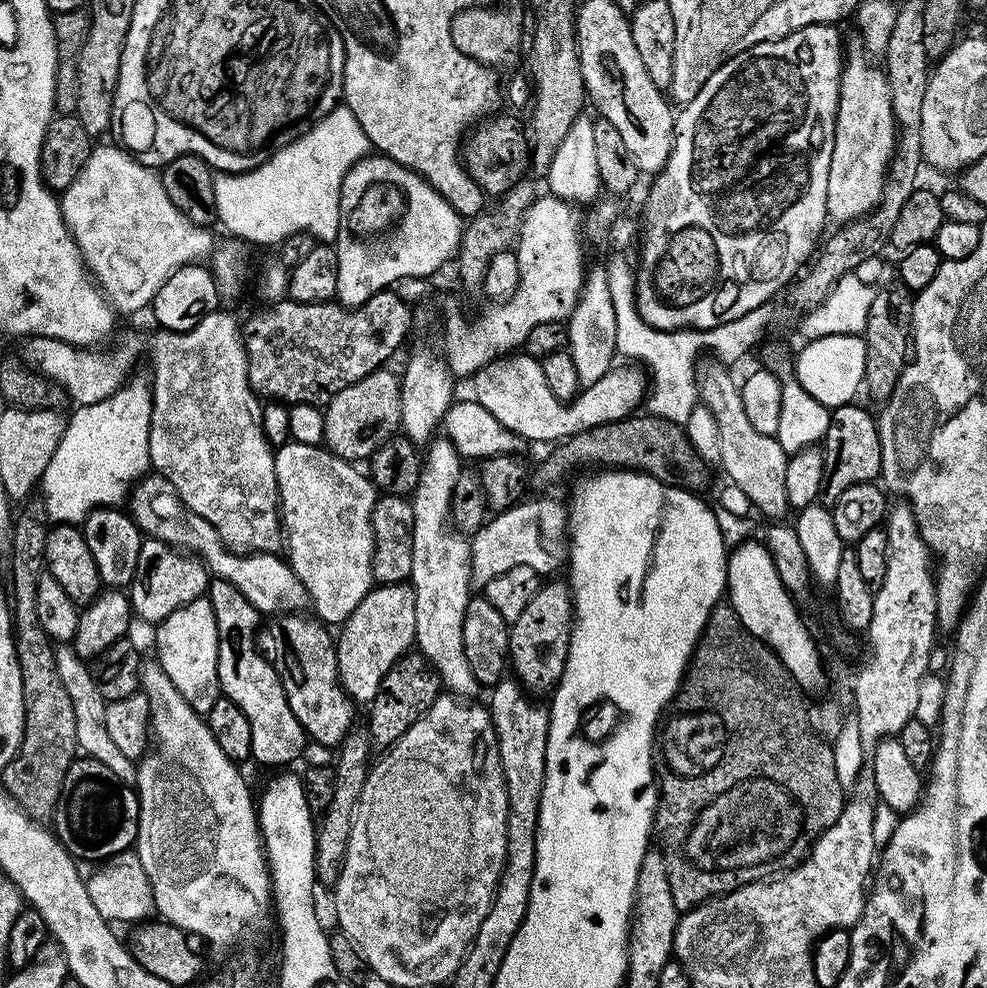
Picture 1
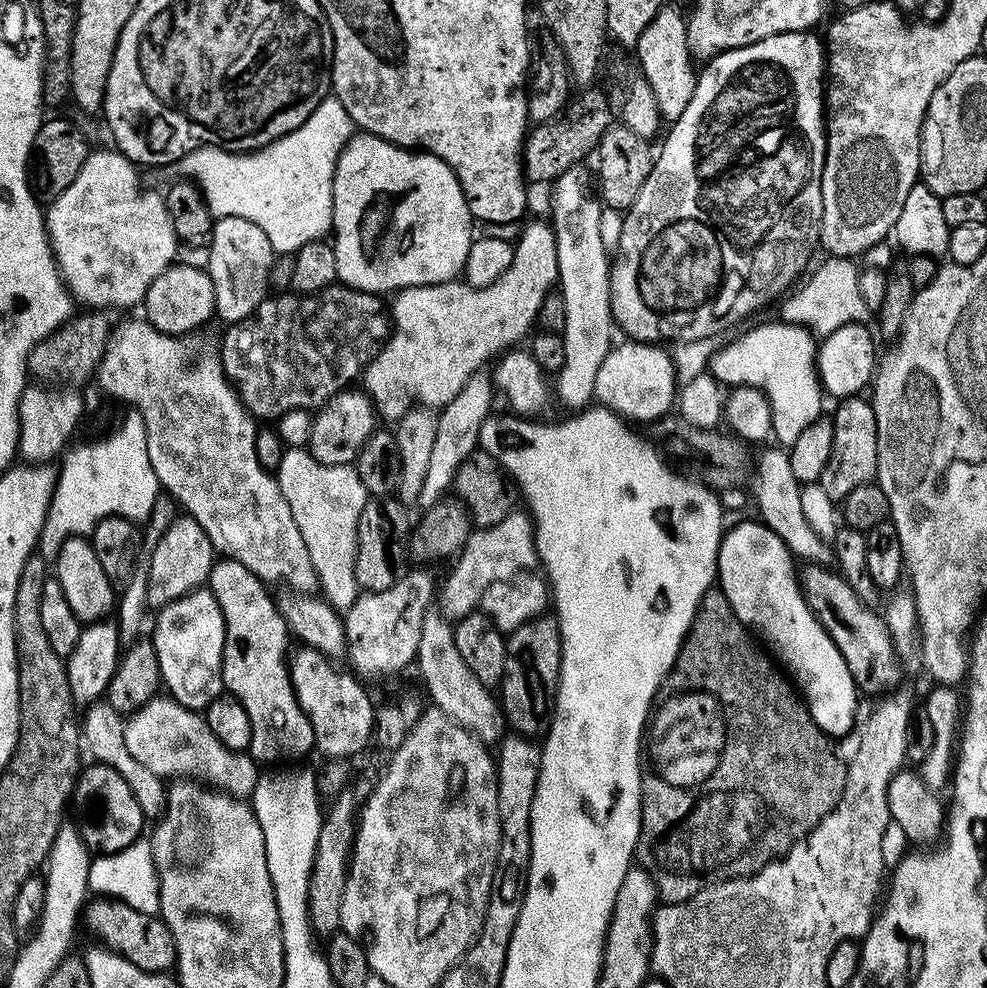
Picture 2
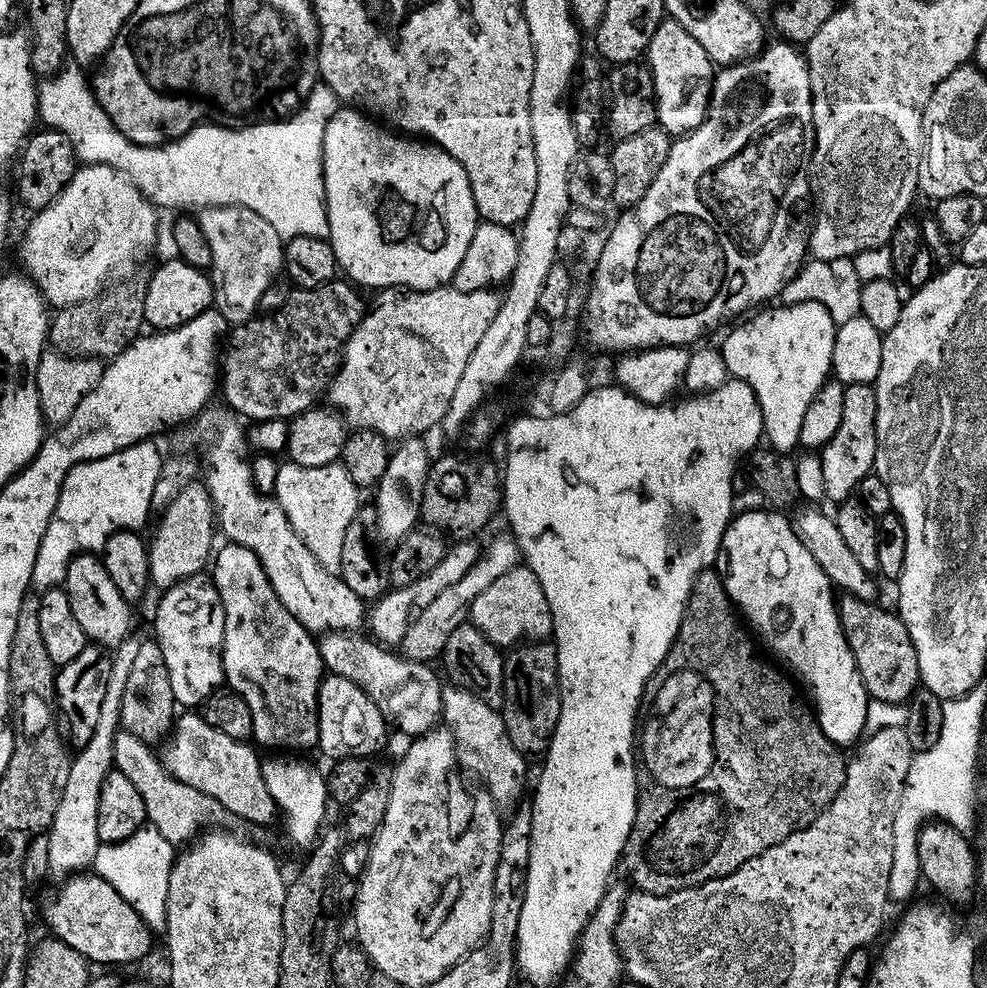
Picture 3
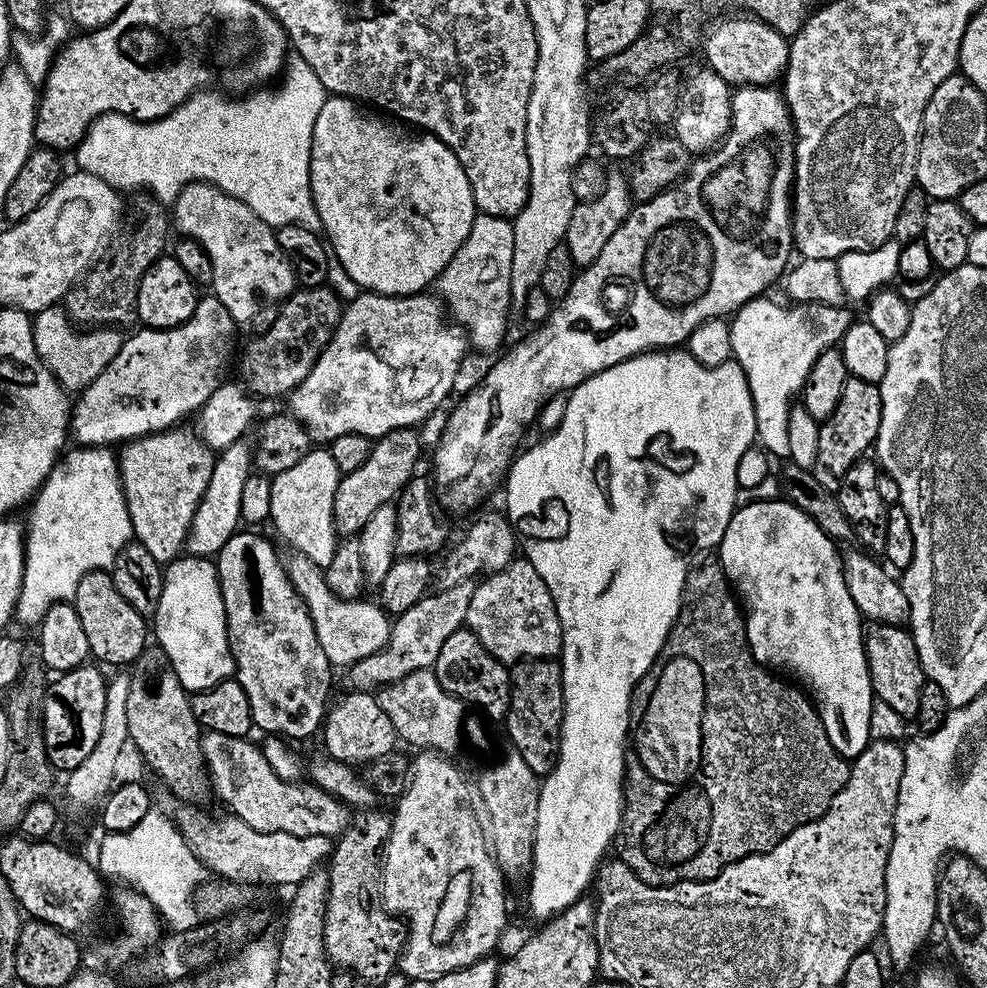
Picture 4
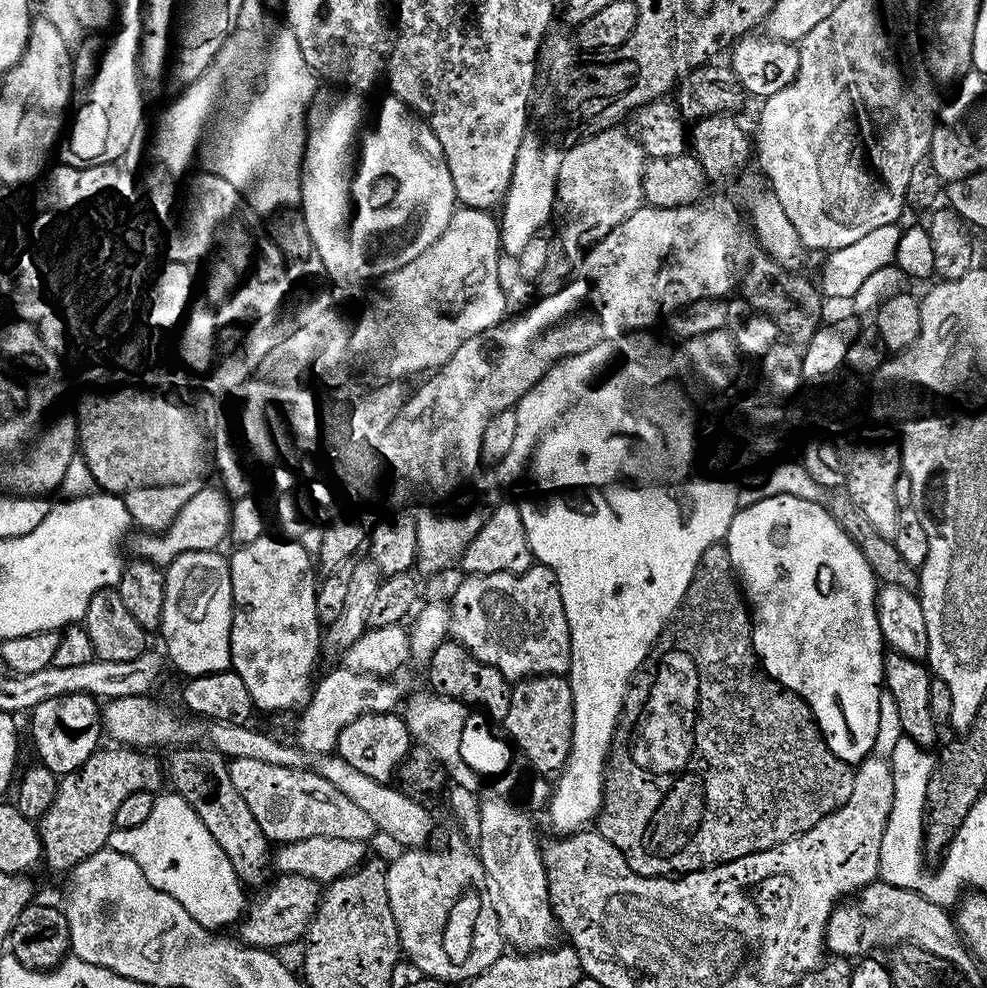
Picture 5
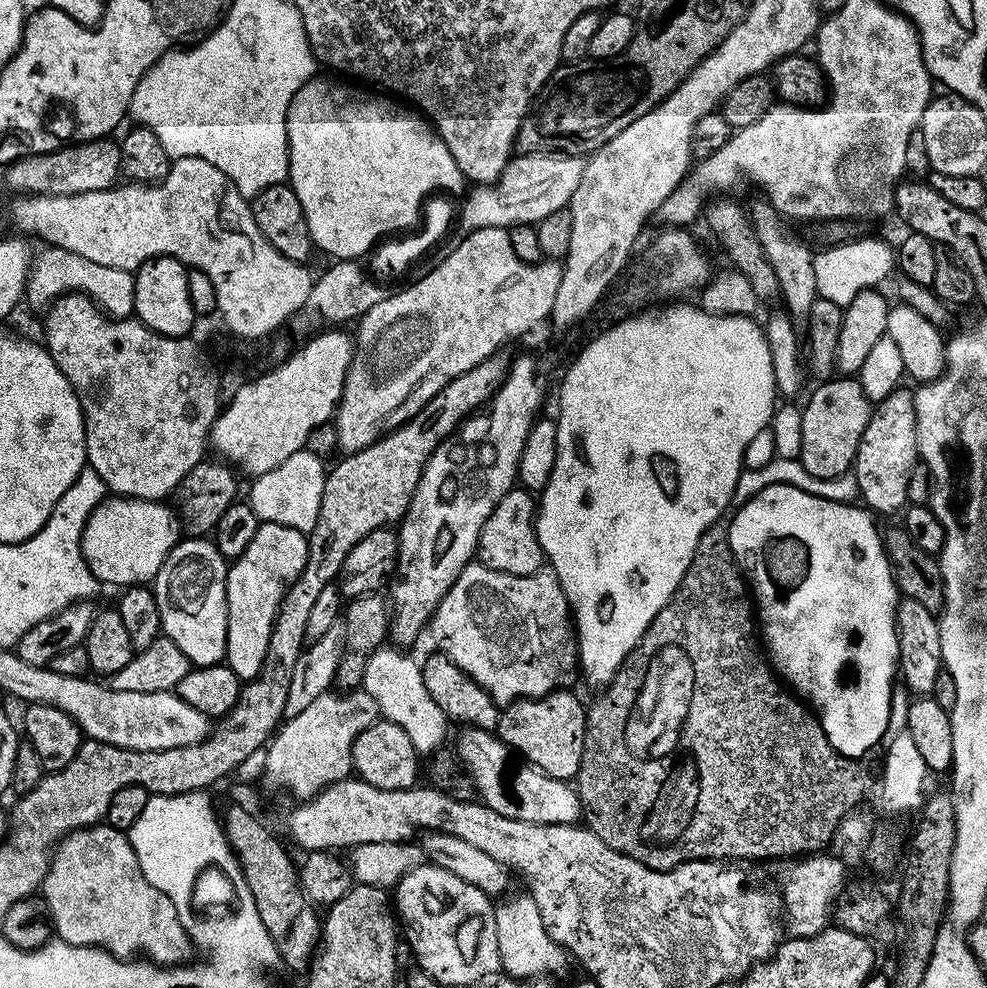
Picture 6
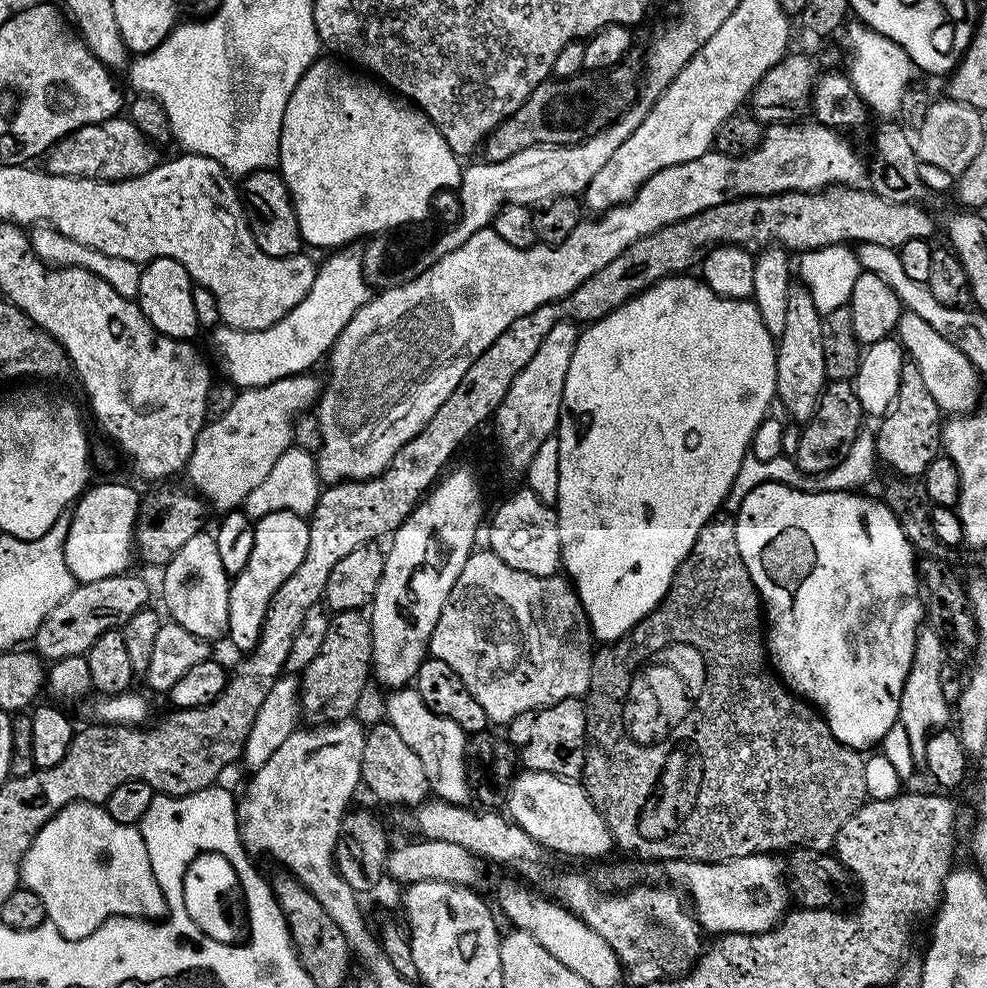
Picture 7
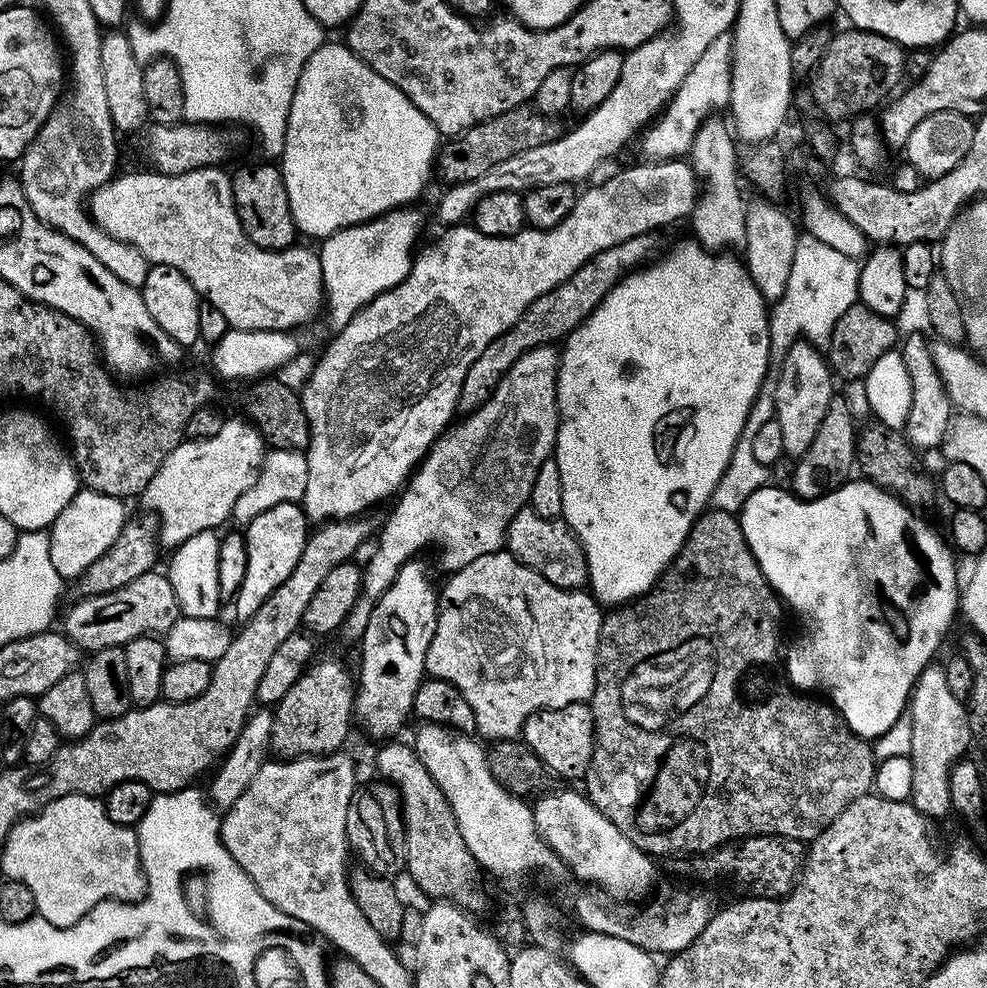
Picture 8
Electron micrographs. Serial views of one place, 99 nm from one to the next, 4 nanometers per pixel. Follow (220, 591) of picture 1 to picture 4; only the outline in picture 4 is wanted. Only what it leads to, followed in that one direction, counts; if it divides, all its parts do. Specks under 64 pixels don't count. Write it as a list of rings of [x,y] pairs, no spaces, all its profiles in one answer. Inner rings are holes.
[[[259,531],[236,532],[214,557],[226,610],[228,648],[236,663],[234,679],[242,686],[242,690],[246,690],[246,698],[250,698],[252,723],[257,729],[261,728],[264,734],[287,738],[289,741],[304,740],[315,732],[317,735],[326,719],[334,667],[318,644],[311,616],[304,600],[291,584],[285,561],[276,553],[275,546],[256,532]]]

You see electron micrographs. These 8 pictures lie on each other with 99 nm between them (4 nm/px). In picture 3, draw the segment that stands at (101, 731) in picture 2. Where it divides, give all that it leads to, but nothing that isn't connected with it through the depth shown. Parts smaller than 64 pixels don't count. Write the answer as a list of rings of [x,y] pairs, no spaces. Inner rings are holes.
[[[117,731],[113,740],[115,771],[126,774],[126,778],[134,782],[134,790],[142,794],[142,806],[146,806],[147,823],[156,828],[162,838],[166,838],[173,846],[184,846],[195,841],[205,830],[233,823],[232,813],[227,812],[214,798],[210,798],[210,794],[202,794],[202,790],[194,790],[194,786],[186,786],[186,782],[174,778],[164,769],[161,757],[152,752],[155,751],[134,734]]]

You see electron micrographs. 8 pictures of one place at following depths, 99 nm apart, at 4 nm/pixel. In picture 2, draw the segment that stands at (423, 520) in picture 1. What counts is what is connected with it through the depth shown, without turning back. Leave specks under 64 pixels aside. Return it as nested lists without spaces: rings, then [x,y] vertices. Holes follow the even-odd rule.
[[[481,370],[466,381],[462,390],[458,390],[458,394],[448,405],[439,409],[436,418],[438,434],[434,434],[434,447],[418,501],[421,509],[430,508],[442,499],[451,489],[458,466],[462,466],[462,462],[467,460],[471,452],[477,451],[482,422],[493,411],[492,394],[494,395],[493,377],[487,371]],[[429,610],[424,614],[422,622],[422,638],[418,642],[418,654],[415,663],[420,664],[420,676],[424,679],[424,688],[428,691],[428,696],[435,707],[441,708],[449,718],[456,721],[464,728],[469,729],[478,739],[485,744],[492,746],[505,735],[506,721],[504,719],[503,707],[495,695],[478,678],[474,678],[474,673],[470,671],[470,666],[466,666],[466,661],[462,659],[462,654],[458,654],[458,646],[454,646],[453,625],[440,615],[439,611]]]

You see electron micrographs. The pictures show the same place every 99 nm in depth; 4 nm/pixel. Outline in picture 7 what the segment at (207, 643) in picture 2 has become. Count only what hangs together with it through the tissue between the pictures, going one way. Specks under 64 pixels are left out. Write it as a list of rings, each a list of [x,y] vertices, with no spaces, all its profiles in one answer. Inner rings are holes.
[[[202,530],[174,558],[163,565],[164,604],[168,607],[171,623],[190,630],[190,634],[215,642],[228,631],[228,590],[230,578],[222,570],[222,558],[218,558],[215,535]]]

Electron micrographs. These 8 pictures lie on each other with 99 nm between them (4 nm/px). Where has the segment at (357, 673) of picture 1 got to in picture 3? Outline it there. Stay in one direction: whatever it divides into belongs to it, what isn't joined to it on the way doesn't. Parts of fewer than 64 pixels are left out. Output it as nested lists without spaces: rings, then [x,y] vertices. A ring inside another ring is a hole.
[[[472,538],[457,539],[449,547],[442,562],[438,562],[438,566],[434,566],[434,570],[430,570],[430,574],[422,574],[422,578],[418,578],[418,582],[410,582],[404,588],[393,587],[385,592],[371,605],[366,616],[367,627],[372,627],[371,635],[381,645],[399,645],[406,630],[414,622],[414,618],[418,618],[418,614],[422,614],[422,610],[426,610],[426,606],[430,606],[430,602],[434,602],[434,598],[438,598],[438,594],[442,594],[442,590],[446,590],[446,586],[454,586],[454,582],[458,582],[458,578],[462,578],[462,574],[466,574],[466,570],[470,570],[470,566],[480,557],[482,548],[479,543],[477,545],[476,543],[477,541]]]

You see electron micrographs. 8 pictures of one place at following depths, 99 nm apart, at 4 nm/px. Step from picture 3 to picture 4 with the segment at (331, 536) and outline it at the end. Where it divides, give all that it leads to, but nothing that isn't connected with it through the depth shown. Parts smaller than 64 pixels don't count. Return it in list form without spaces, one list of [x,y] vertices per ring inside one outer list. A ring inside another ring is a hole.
[[[316,446],[309,450],[302,462],[272,477],[270,524],[276,527],[277,532],[291,545],[291,549],[302,553],[321,569],[330,566],[338,543],[332,515],[334,496],[341,475],[338,466],[334,466],[334,458],[328,453],[327,447]]]

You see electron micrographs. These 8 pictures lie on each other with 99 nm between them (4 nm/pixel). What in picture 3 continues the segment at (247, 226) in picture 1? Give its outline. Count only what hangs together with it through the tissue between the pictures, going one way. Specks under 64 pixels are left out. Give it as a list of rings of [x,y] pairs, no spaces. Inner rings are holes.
[[[65,66],[60,69],[54,76],[50,76],[39,81],[36,89],[36,111],[38,120],[45,129],[61,131],[76,151],[77,161],[84,164],[105,164],[110,166],[115,172],[121,172],[128,181],[130,181],[140,193],[146,197],[152,205],[157,209],[163,208],[180,208],[176,210],[201,210],[208,207],[245,207],[248,210],[254,210],[261,218],[266,218],[271,226],[285,241],[295,236],[323,236],[328,234],[328,211],[324,205],[324,171],[322,170],[322,134],[326,134],[326,122],[330,122],[330,118],[336,112],[338,101],[334,90],[330,90],[330,86],[326,86],[323,82],[318,82],[310,90],[310,94],[304,99],[304,104],[296,112],[287,118],[268,118],[263,122],[248,122],[243,126],[225,126],[219,122],[205,122],[196,124],[186,134],[182,134],[177,140],[170,140],[162,144],[136,144],[133,140],[127,140],[118,129],[114,126],[114,122],[106,114],[106,110],[102,110],[100,103],[96,101],[95,91],[90,87],[89,81],[84,80],[84,76],[80,72],[81,69],[76,66]]]

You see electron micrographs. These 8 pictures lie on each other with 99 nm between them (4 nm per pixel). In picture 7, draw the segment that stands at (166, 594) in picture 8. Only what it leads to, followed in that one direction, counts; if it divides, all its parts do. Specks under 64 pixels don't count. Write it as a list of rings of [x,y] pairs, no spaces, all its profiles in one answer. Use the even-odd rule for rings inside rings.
[[[123,574],[102,578],[100,581],[77,583],[72,592],[66,594],[66,598],[62,598],[62,602],[58,602],[58,606],[54,606],[50,614],[46,614],[42,626],[38,626],[34,637],[36,655],[48,662],[61,660],[67,656],[83,656],[104,632],[123,629],[124,623],[134,614],[138,614],[140,608],[149,607],[147,582],[140,576],[130,575]]]

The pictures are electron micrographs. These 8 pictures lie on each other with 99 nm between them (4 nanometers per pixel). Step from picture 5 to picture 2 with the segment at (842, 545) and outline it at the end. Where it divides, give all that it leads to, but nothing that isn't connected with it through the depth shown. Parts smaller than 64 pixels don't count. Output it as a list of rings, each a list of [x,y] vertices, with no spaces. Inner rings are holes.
[[[759,519],[727,529],[720,538],[716,580],[749,632],[763,641],[778,660],[780,655],[779,663],[794,677],[816,725],[830,738],[846,735],[856,720],[858,689],[850,670],[846,670],[846,658],[808,608],[800,589],[797,561],[782,538]]]

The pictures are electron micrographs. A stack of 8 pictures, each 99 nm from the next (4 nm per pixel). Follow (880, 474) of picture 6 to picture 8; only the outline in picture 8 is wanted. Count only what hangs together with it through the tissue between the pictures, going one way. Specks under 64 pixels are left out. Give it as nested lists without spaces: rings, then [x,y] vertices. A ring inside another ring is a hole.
[[[912,332],[905,340],[903,337],[898,348],[902,362],[906,362],[906,374],[910,374],[910,414],[906,418],[902,431],[913,449],[934,448],[936,450],[941,447],[944,437],[948,434],[949,425],[954,419],[954,409],[942,386],[938,366],[934,366],[932,344],[929,337],[925,336],[920,332]]]

